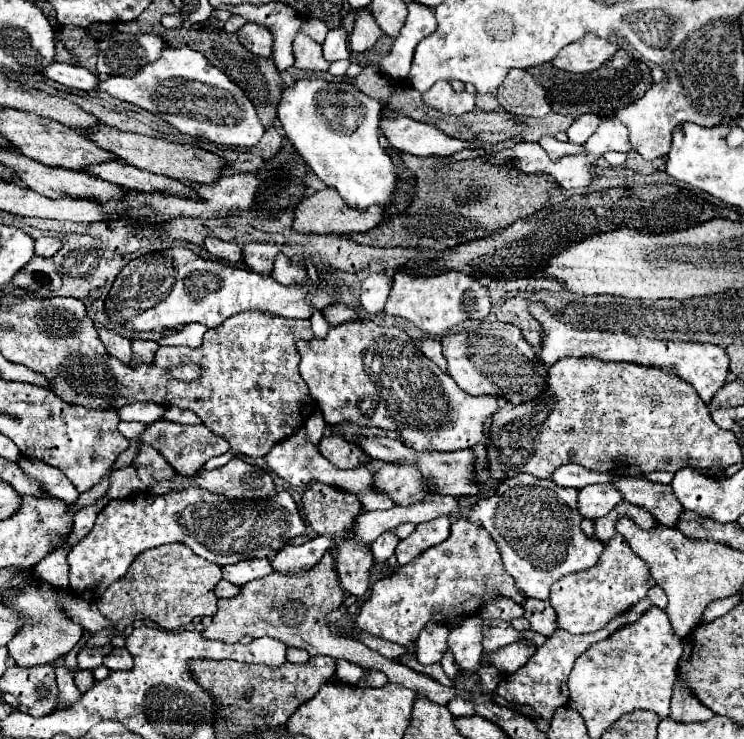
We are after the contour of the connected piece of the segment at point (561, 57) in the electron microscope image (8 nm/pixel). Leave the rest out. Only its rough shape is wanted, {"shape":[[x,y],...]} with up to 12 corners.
{"shape":[[588,33],[566,45],[552,65],[570,73],[598,69],[618,45]]}

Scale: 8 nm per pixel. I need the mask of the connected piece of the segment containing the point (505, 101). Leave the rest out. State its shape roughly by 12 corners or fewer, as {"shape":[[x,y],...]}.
{"shape":[[512,69],[496,97],[514,117],[544,117],[552,109],[544,87]]}

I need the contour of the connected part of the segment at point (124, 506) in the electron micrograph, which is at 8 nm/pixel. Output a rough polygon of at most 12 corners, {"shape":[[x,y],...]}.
{"shape":[[194,485],[110,501],[71,547],[70,590],[97,601],[174,541],[244,585],[306,533],[288,491]]}

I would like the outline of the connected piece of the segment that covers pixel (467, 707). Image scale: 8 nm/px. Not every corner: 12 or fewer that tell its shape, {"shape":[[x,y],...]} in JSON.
{"shape":[[454,697],[448,709],[456,719],[476,715],[468,699]]}

